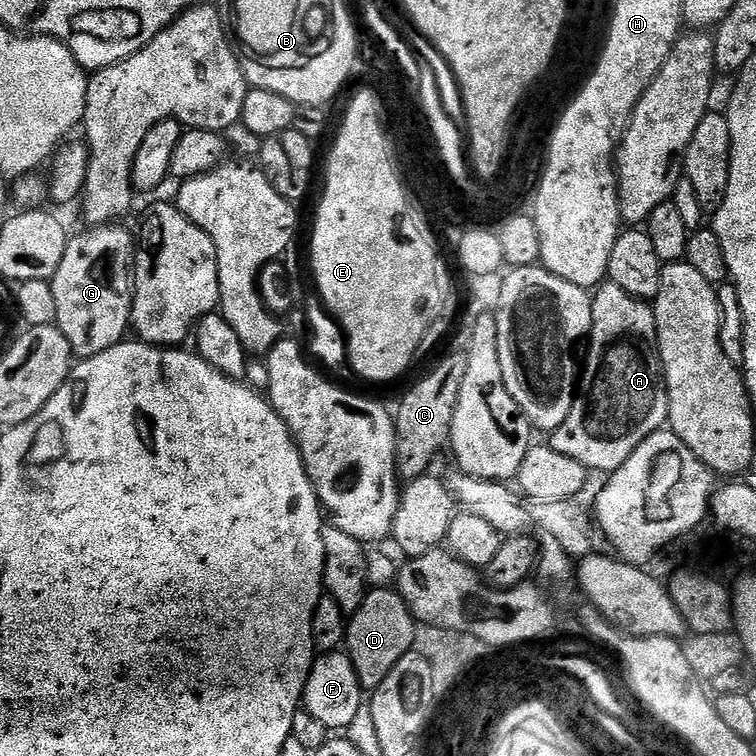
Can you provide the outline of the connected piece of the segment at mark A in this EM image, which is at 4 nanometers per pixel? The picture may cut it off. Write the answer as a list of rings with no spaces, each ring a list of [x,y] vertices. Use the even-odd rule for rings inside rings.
[[[605,282],[591,293],[592,298],[592,331],[590,333],[590,341],[592,345],[588,348],[588,361],[583,361],[582,375],[578,380],[576,389],[576,397],[570,406],[570,414],[566,414],[566,422],[562,422],[562,426],[555,428],[550,434],[550,447],[558,450],[558,454],[566,454],[566,458],[574,458],[578,462],[582,462],[584,467],[589,470],[604,472],[603,474],[611,474],[617,472],[622,466],[622,462],[626,462],[626,458],[630,458],[630,454],[634,454],[636,447],[650,434],[661,431],[668,424],[668,387],[664,385],[664,365],[660,363],[660,349],[656,346],[656,313],[653,305],[646,300],[639,300],[630,294],[626,294],[626,290],[622,290],[622,286],[611,282]]]

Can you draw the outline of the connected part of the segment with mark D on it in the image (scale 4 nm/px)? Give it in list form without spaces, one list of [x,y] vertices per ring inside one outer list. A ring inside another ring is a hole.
[[[372,588],[366,595],[362,606],[351,613],[348,620],[346,655],[352,659],[354,670],[364,690],[375,690],[398,666],[407,652],[413,651],[416,643],[418,621],[408,608],[408,603],[400,597],[399,591],[392,588]]]

